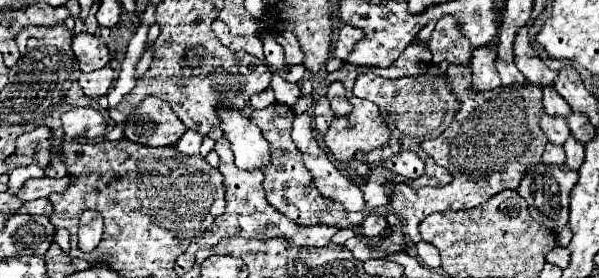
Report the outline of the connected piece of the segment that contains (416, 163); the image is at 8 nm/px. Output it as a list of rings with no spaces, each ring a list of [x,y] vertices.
[[[403,150],[403,152],[395,154],[395,156],[391,156],[389,160],[385,160],[385,162],[383,162],[383,168],[391,170],[391,172],[395,172],[395,174],[401,174],[401,176],[405,176],[405,178],[409,178],[409,180],[415,180],[415,178],[423,176],[423,172],[425,172],[425,162],[423,162],[423,158],[417,156],[415,152]]]

